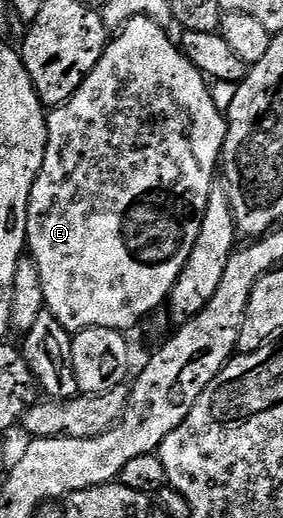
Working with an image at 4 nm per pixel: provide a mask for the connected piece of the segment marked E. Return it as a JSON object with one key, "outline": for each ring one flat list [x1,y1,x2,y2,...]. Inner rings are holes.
{"outline":[[134,16,127,24,118,29,119,36,110,41,107,49,101,54,101,58,97,62,97,66,93,66,93,70,85,78,85,82,81,82,81,86,72,95,70,100,65,104,60,104,58,108,50,109,47,116,47,145,45,146,45,158,41,170,37,174,37,182,33,182,33,190,29,198,29,210,27,211,27,248,29,255,37,262,37,270,41,274,41,290,45,290,45,308,46,311,53,314,53,318,57,318,57,322,61,322,61,326,65,326,68,332,74,334,84,332,87,328,111,328,114,332,124,334,130,333,130,328,135,328,154,308,162,309,164,307,167,296,173,290,173,286,177,282,177,278,181,274,181,270,185,270,185,262,189,262,189,254,193,254,193,242,197,242,197,233,201,230,201,218,205,214,205,206,209,202,209,194,212,188,217,184,217,173,221,168,221,157,223,156,223,143,227,137,227,117,215,105,215,100,211,97,208,81,202,72,198,72,193,66,193,62,189,62,189,58,183,53,182,47,178,43,171,41,172,37,162,28,156,20,151,20,147,16]]}

